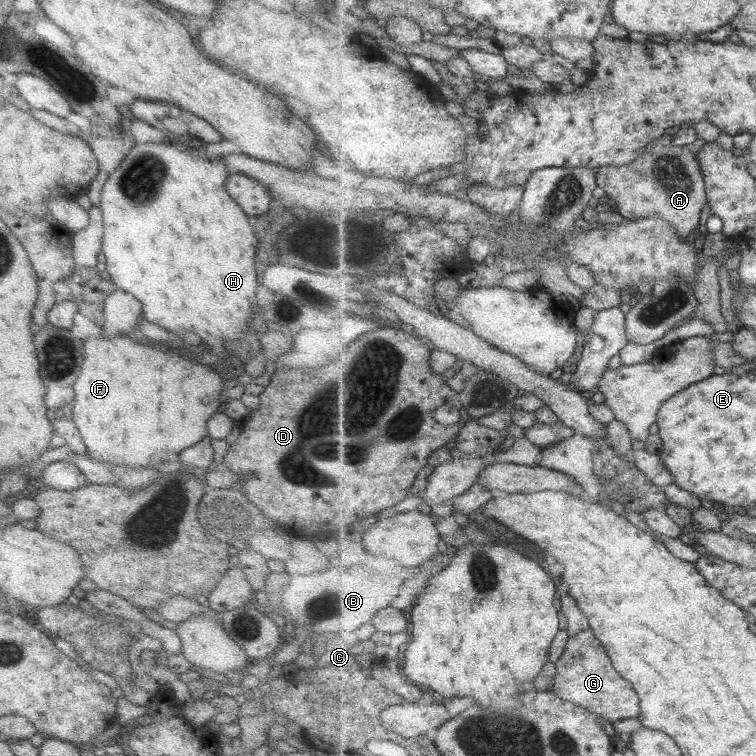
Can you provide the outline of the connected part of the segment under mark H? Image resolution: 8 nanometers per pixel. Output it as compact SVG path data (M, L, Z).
M169 139L161 144L146 142L145 144L135 144L133 148L125 155L121 164L108 175L100 192L100 208L102 214L102 243L100 252L105 257L105 271L110 276L110 280L123 292L131 294L135 300L141 302L143 306L143 318L151 324L157 324L161 328L165 328L171 334L179 334L181 330L187 332L195 332L197 336L203 338L203 334L207 332L207 338L201 342L217 342L217 340L235 340L241 338L243 332L247 330L247 326L251 321L251 314L255 308L255 287L259 274L253 265L253 256L256 256L256 247L258 246L258 238L253 233L252 227L248 223L248 216L241 210L241 207L225 192L224 182L228 175L225 165L216 157L207 157L203 159L194 157L192 149L185 147L182 143Z

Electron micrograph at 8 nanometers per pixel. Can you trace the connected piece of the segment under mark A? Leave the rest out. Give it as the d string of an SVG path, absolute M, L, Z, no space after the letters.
M663 135L649 143L637 159L623 166L596 169L598 186L615 200L618 212L630 220L659 217L673 223L683 238L696 236L701 214L708 202L706 182L697 153L689 145L673 144L674 135Z

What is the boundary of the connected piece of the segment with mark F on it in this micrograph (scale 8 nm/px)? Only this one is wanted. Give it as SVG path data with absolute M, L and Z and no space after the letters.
M104 336L85 338L83 352L83 366L73 384L75 398L71 421L81 434L85 455L93 461L129 469L156 469L164 461L167 462L169 453L179 455L183 449L208 436L207 420L217 410L222 409L219 398L225 378L209 370L207 365L195 366L189 360L183 360L181 356L175 356L171 352L133 344L125 336L113 336L111 340Z

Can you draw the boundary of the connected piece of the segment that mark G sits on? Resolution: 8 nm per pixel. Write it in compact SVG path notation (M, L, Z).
M590 628L577 636L571 636L565 649L564 655L558 660L557 676L553 692L563 700L578 704L600 717L605 718L610 724L627 720L627 718L638 718L641 712L640 696L633 685L621 676L620 672L613 666L612 657L608 655L604 644L595 636Z

